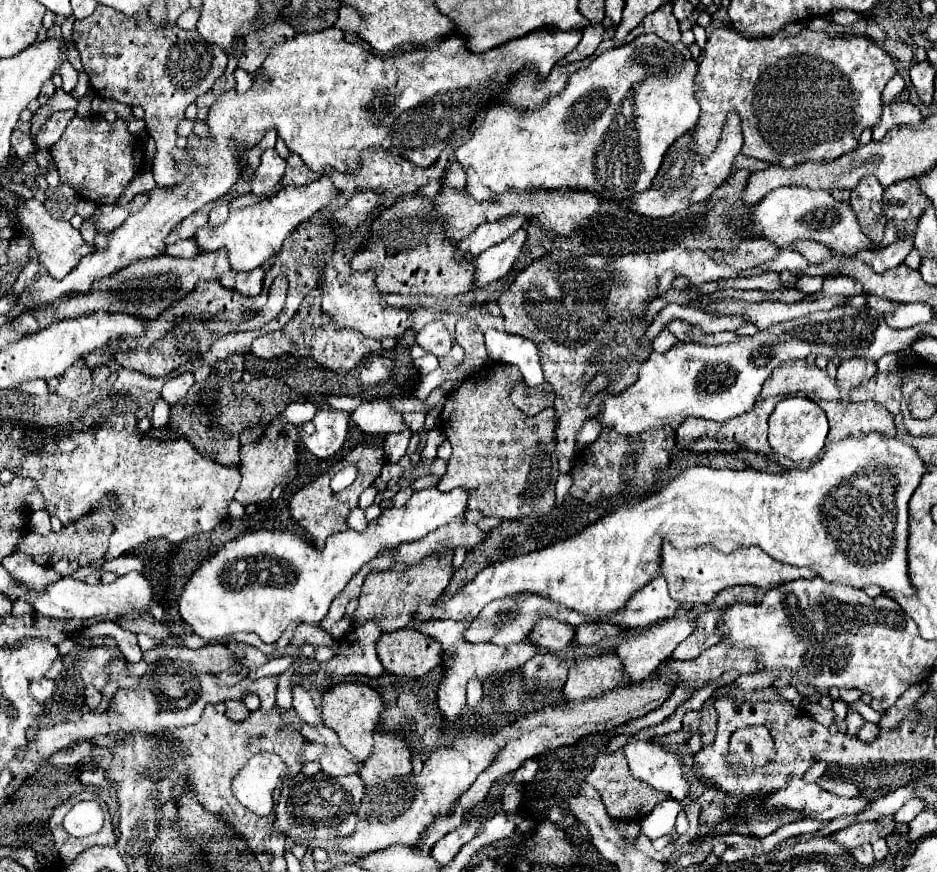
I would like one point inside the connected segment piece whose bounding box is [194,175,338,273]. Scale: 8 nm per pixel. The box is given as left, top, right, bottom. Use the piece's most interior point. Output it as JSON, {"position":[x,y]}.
{"position":[252,235]}

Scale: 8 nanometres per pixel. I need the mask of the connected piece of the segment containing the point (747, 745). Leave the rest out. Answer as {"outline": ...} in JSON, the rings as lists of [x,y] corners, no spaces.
{"outline":[[[746,727],[739,729],[730,737],[730,753],[751,771],[763,767],[774,755],[774,743],[770,733],[764,727]]]}

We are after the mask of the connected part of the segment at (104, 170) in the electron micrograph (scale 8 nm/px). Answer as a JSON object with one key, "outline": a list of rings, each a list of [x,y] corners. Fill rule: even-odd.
{"outline":[[[100,115],[74,117],[60,141],[50,147],[50,155],[56,161],[62,183],[70,185],[82,199],[90,199],[96,205],[110,205],[120,199],[132,177],[143,167],[143,143],[128,131],[128,123],[122,117],[114,123],[106,123]]]}

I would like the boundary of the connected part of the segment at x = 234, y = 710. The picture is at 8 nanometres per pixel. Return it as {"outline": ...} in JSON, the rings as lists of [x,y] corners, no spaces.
{"outline":[[[226,701],[226,717],[232,721],[244,721],[248,717],[248,709],[242,701]]]}

